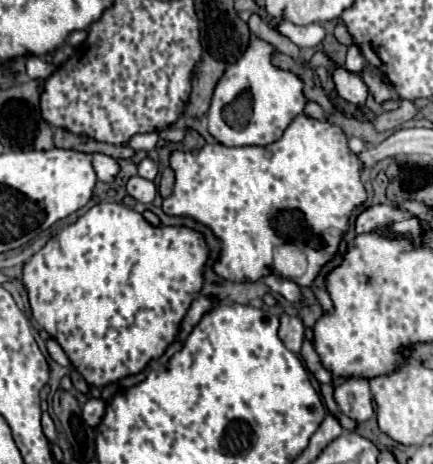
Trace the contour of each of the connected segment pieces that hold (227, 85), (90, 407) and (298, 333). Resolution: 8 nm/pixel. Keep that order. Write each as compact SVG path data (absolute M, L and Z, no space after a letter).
M252 38L244 56L226 68L220 78L208 118L208 132L224 146L266 146L276 142L286 126L304 110L306 98L302 94L302 80L272 64L274 48L260 40Z
M90 398L90 400L86 402L84 410L82 410L82 416L84 416L84 420L86 420L90 426L98 426L100 420L102 420L102 416L104 416L104 410L106 410L104 400L100 400L100 398Z
M280 314L278 334L280 334L280 340L284 342L284 346L288 346L288 350L292 350L294 354L300 354L300 346L304 340L304 326L302 326L300 318Z

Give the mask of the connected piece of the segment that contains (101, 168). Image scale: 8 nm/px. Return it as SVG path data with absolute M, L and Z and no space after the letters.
M94 154L92 164L94 164L94 170L98 174L98 180L102 180L102 182L112 182L116 178L116 174L120 172L118 162L106 154Z

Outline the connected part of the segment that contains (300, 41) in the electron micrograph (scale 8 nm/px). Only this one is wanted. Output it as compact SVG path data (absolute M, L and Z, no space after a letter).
M280 20L276 30L280 34L284 34L286 38L290 38L296 46L306 48L306 46L318 46L324 40L324 28L320 24L306 24L306 26L298 26L292 24L288 20Z

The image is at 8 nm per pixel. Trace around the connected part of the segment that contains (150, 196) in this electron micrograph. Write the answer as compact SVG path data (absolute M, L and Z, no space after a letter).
M132 176L126 182L126 192L130 196L134 196L142 204L150 204L156 198L156 184L152 180L146 180L146 178L140 178L140 176Z

